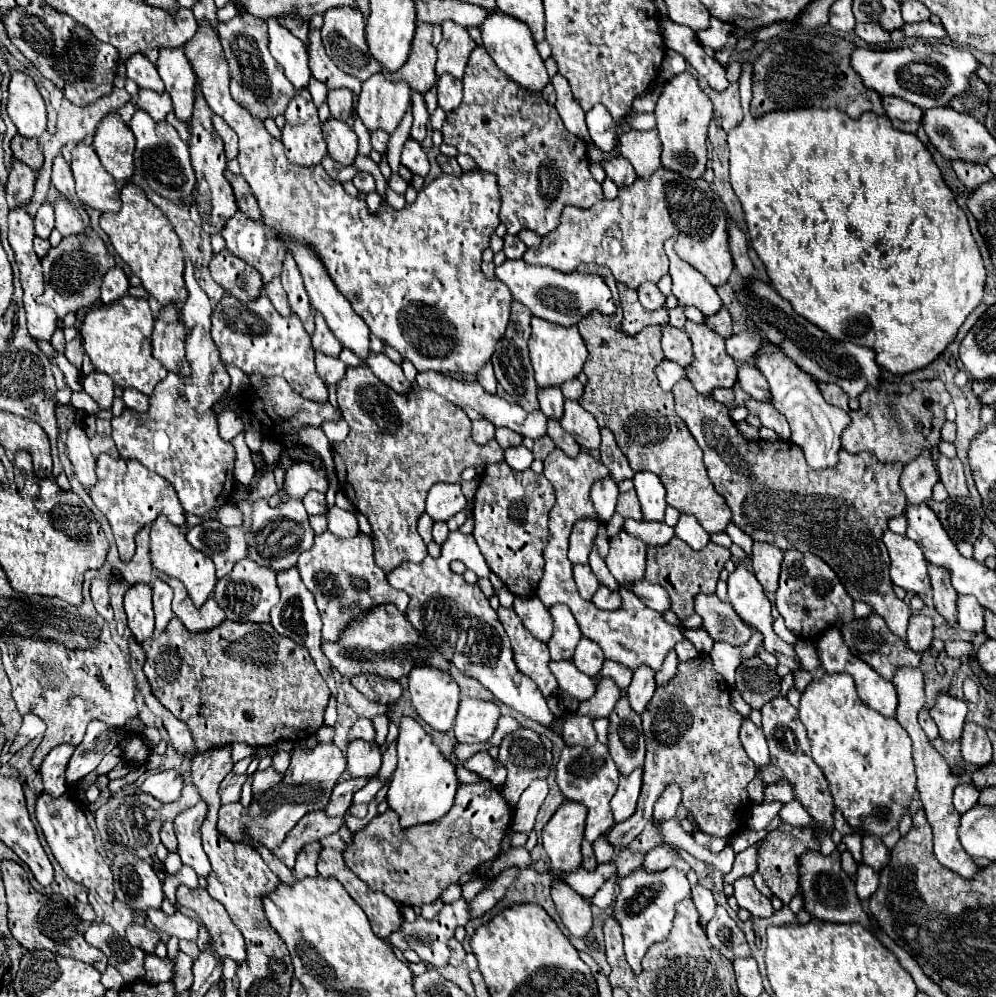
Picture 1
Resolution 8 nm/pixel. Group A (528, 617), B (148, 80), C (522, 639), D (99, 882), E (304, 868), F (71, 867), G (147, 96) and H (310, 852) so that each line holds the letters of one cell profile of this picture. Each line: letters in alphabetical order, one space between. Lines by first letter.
A
B
C
D F
E H
G

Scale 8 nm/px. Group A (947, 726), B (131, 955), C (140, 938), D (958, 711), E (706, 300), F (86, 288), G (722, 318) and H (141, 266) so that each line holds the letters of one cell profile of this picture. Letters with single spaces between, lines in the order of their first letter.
A D
B
C
E
F
G
H

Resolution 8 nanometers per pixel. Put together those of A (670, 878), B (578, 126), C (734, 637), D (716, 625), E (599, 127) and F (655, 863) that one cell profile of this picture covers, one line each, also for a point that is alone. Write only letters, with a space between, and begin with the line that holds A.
A
B
C D
E
F

